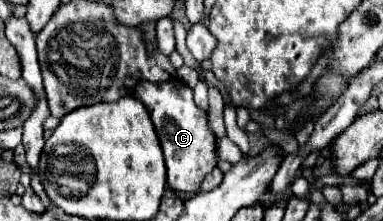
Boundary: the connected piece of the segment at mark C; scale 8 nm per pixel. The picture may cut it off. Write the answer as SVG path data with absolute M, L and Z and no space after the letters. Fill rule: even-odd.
M172 79L166 83L148 83L142 81L136 89L136 97L146 105L166 161L166 181L174 191L196 193L204 175L208 175L218 159L216 159L216 137L208 125L208 115L196 107L192 89L184 87L182 81Z

